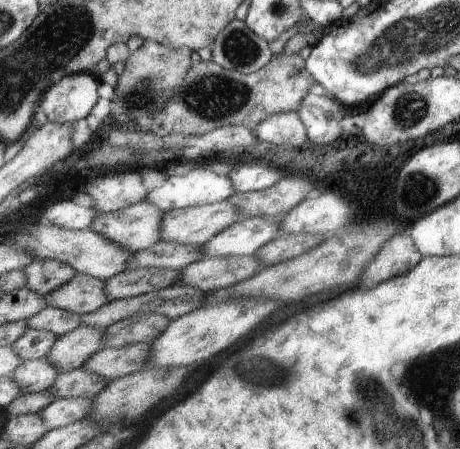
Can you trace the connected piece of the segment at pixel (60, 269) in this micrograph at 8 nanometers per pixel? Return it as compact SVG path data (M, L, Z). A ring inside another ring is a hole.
M35 259L22 272L27 276L26 288L43 296L60 289L79 273L71 264L50 259Z

